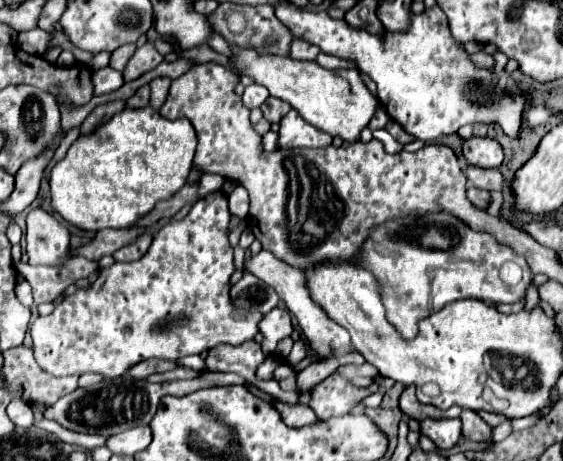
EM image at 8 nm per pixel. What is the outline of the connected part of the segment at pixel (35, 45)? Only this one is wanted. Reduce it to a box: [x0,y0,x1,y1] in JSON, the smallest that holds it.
[18,29,52,55]

